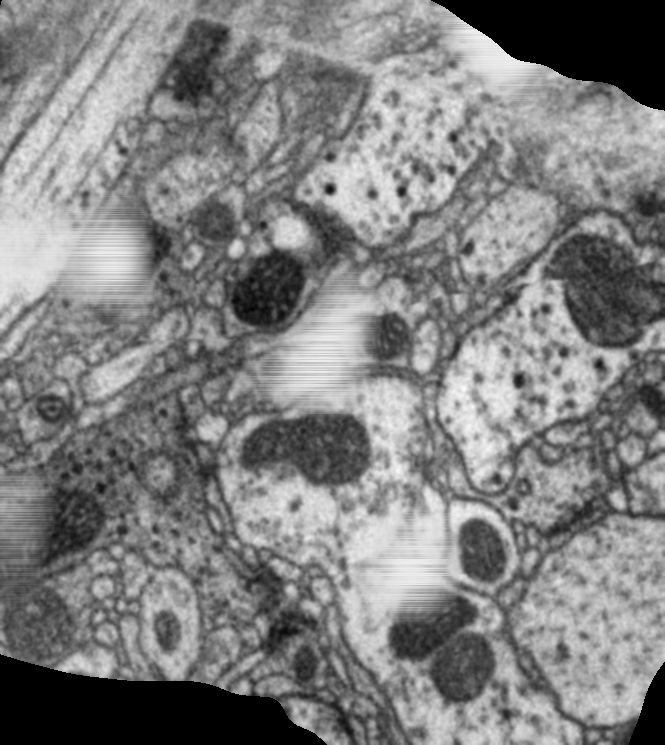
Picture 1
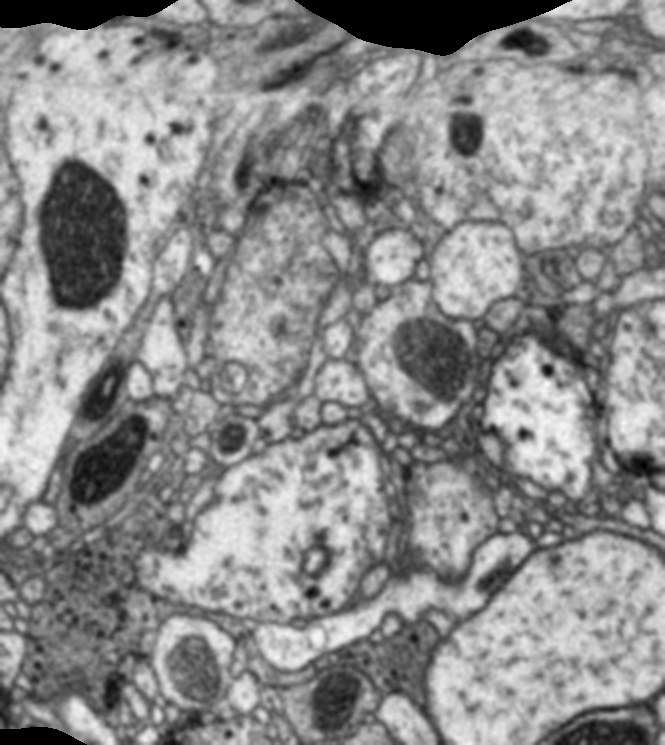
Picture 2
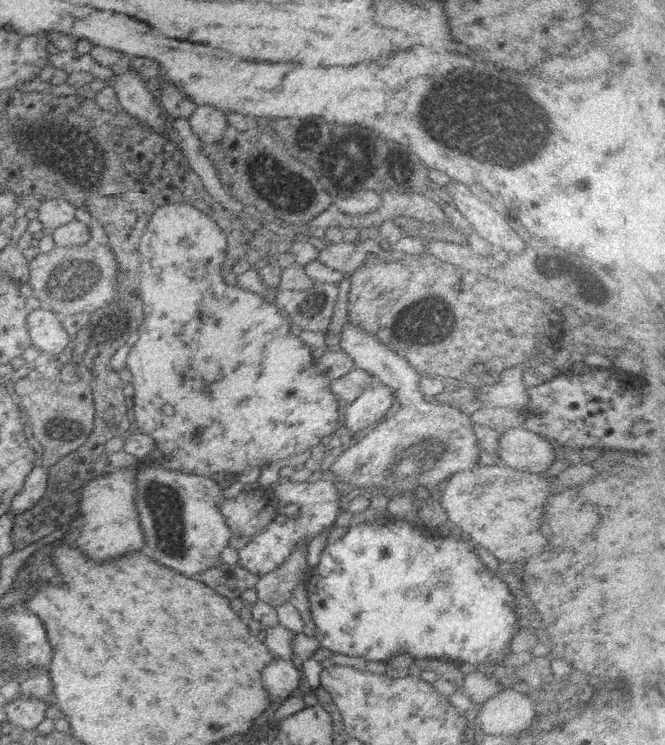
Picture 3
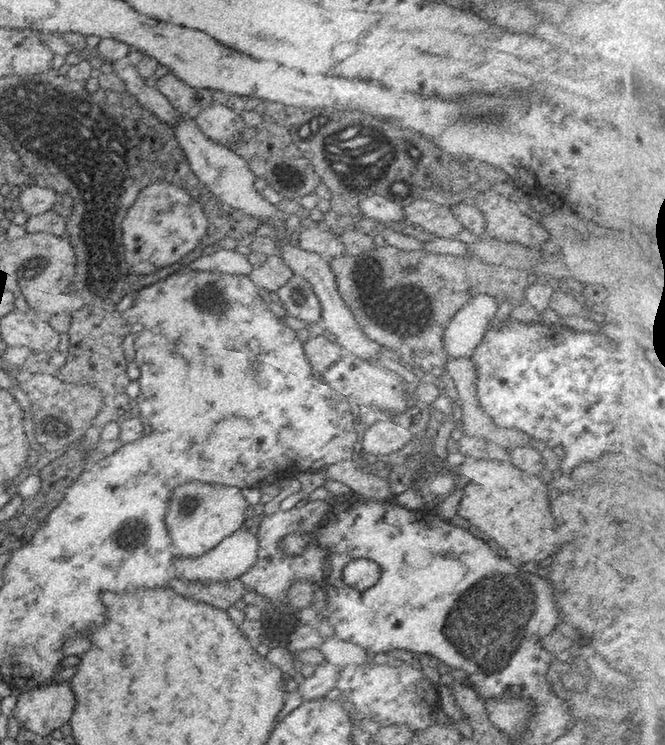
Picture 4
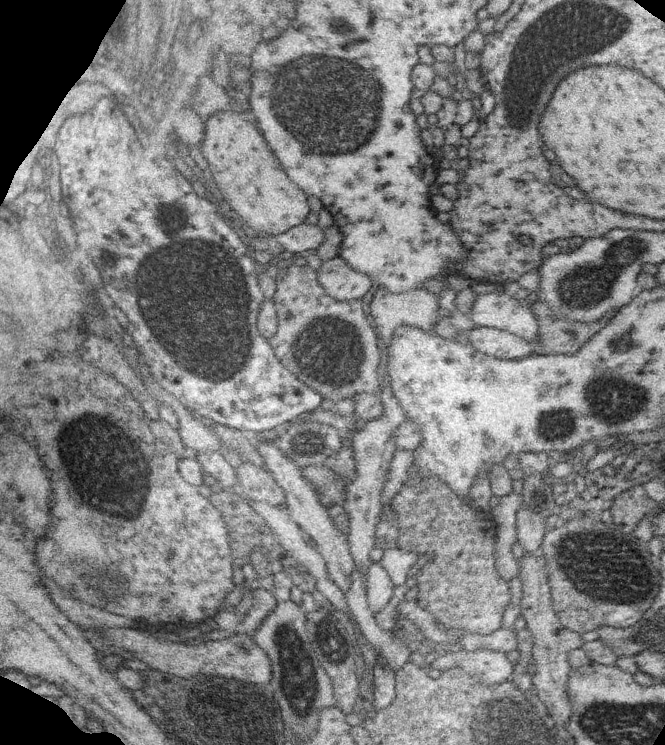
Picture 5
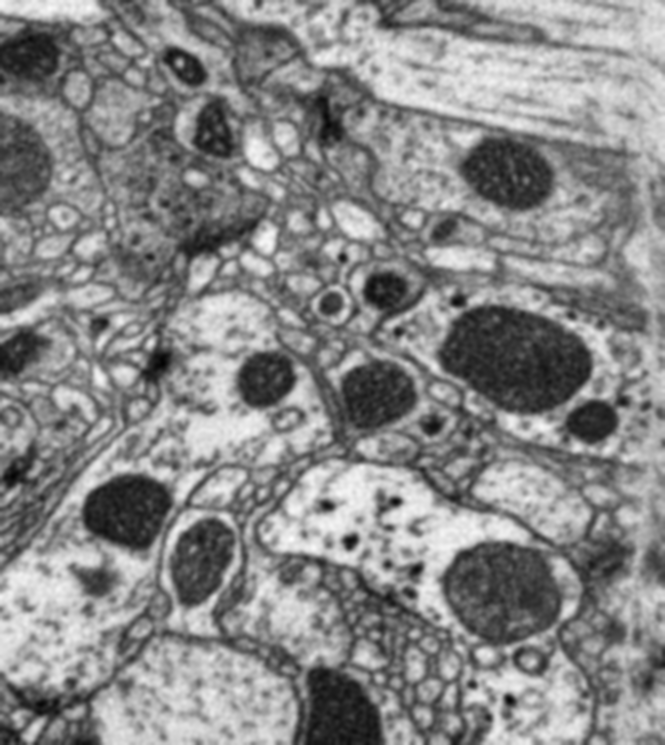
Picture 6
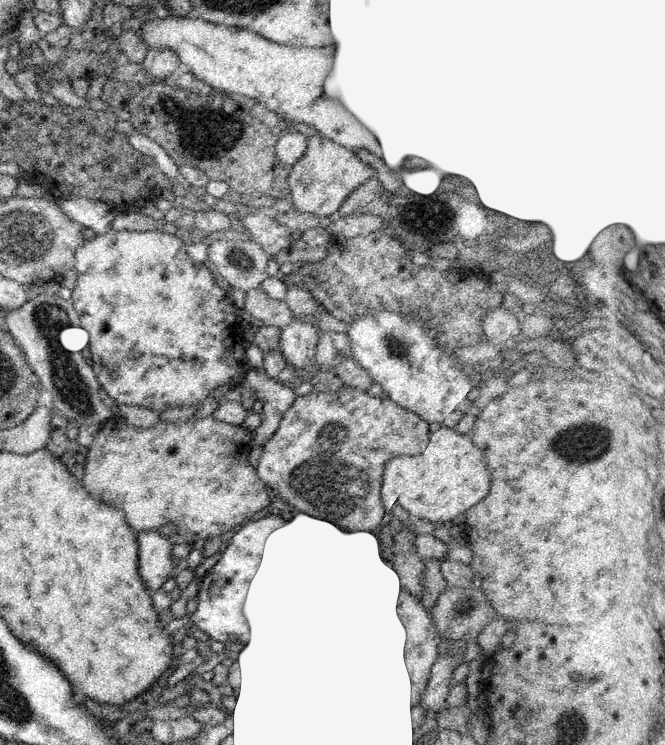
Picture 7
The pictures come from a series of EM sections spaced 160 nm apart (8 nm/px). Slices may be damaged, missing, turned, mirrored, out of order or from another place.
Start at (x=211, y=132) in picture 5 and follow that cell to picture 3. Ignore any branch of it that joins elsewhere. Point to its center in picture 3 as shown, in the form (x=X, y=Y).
(x=497, y=507)

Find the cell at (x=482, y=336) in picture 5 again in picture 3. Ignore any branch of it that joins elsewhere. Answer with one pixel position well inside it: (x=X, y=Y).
(x=178, y=509)

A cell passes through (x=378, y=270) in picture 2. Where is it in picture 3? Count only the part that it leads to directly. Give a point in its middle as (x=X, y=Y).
(x=524, y=450)

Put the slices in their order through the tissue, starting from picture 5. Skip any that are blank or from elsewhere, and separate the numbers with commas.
5, 6, 1, 4, 3, 2, 7

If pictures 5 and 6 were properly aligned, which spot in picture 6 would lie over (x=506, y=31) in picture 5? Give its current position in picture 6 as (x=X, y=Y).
(x=400, y=738)

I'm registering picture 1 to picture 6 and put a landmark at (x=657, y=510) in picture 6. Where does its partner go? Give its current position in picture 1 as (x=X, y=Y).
(x=547, y=110)

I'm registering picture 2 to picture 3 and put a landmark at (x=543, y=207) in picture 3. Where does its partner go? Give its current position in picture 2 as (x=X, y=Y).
(x=154, y=175)

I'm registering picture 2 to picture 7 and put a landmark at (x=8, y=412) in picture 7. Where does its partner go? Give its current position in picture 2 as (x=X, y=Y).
(x=359, y=698)

